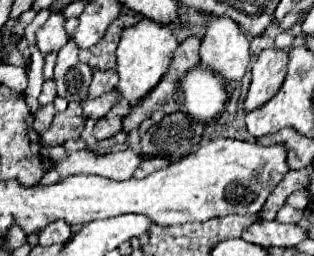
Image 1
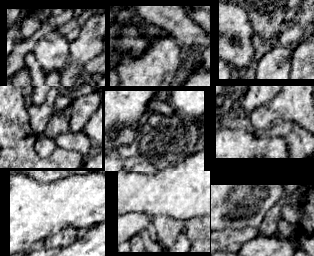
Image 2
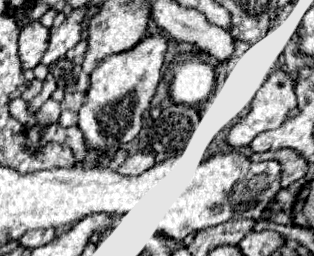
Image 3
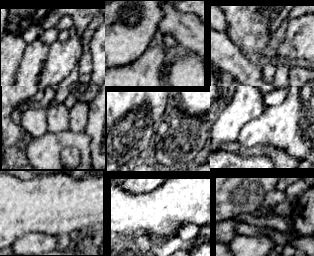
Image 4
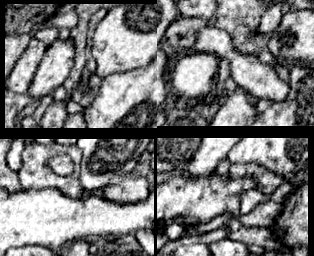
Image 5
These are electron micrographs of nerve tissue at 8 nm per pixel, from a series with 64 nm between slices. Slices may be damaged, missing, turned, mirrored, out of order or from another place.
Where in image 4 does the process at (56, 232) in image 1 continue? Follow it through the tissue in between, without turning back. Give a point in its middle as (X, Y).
(36, 244)

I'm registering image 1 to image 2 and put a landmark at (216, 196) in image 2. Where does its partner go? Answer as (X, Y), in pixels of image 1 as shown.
(215, 183)

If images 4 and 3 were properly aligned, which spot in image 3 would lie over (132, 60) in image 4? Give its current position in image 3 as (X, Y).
(129, 52)

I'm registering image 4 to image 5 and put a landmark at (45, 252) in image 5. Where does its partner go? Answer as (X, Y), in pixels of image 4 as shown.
(45, 239)

